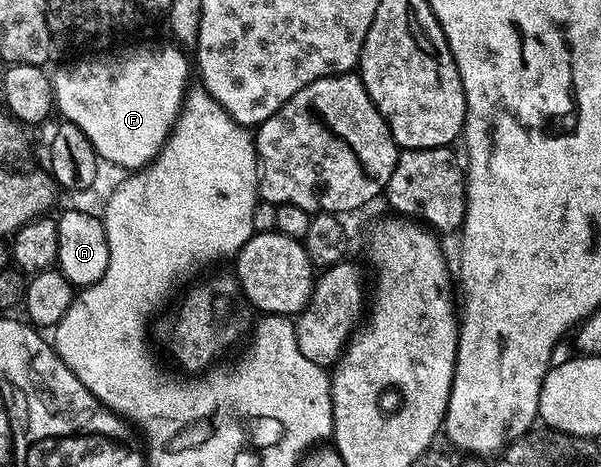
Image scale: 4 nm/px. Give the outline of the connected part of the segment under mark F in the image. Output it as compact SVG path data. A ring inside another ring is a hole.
M173 47L139 50L116 62L79 62L64 74L56 73L53 78L55 105L66 121L89 136L96 154L104 163L112 162L115 166L124 166L124 171L133 172L150 162L166 141L185 97L186 80L187 62Z

